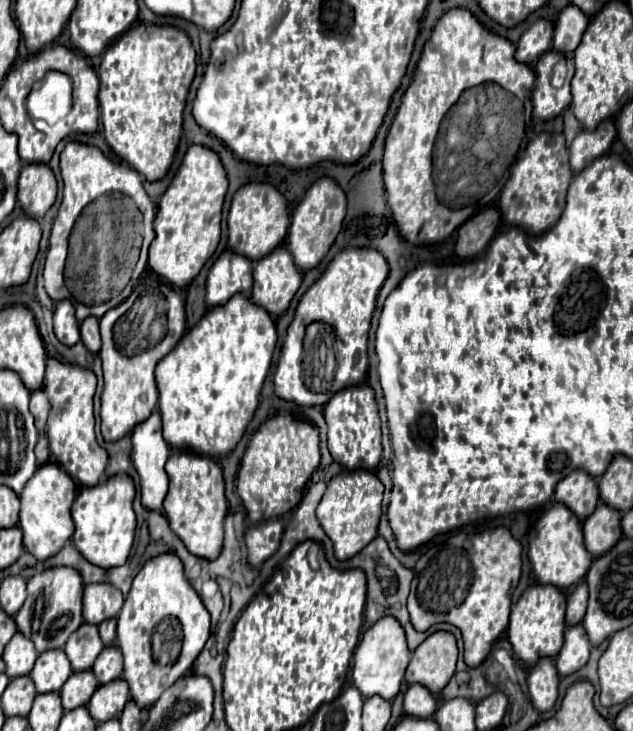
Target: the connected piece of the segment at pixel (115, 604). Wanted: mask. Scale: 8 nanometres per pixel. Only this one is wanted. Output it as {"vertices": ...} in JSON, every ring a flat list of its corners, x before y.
{"vertices":[[87,584,83,594,83,620,101,624,107,618,117,618,123,608,123,594,113,584]]}

